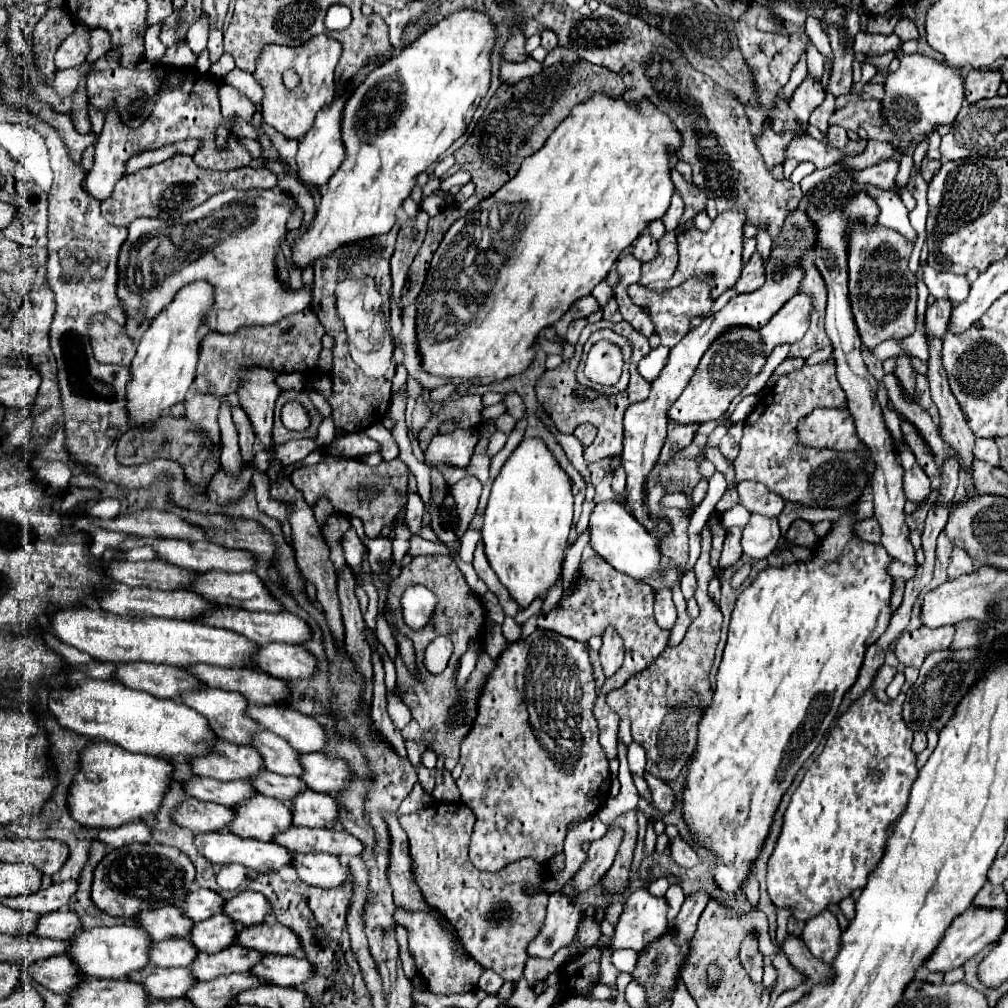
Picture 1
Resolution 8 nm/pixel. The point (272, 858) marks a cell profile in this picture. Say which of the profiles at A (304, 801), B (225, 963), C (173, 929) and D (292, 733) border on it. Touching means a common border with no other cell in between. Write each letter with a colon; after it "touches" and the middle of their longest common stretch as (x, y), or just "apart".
A: apart
B: apart
C: apart
D: apart

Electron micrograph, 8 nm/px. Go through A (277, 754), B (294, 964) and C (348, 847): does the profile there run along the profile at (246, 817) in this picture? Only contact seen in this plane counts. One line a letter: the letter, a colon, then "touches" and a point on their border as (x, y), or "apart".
A: apart
B: apart
C: touches (279, 831)

